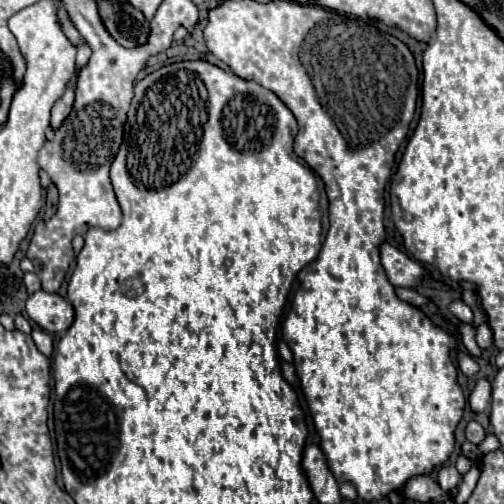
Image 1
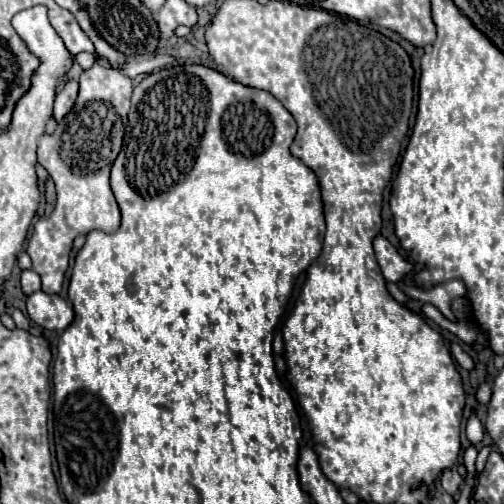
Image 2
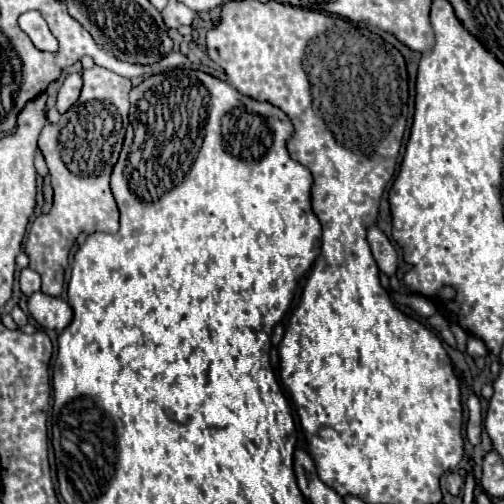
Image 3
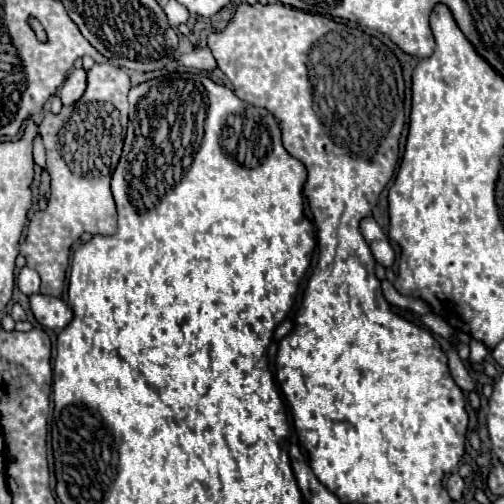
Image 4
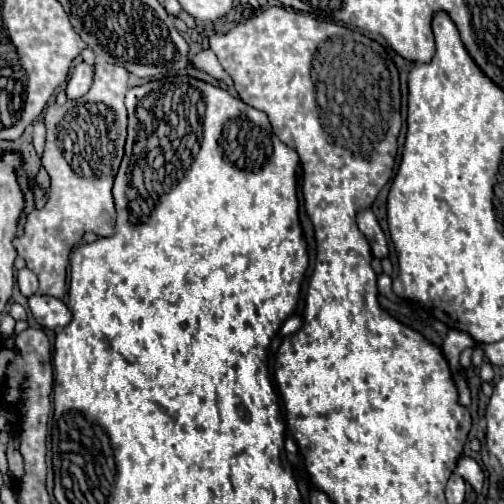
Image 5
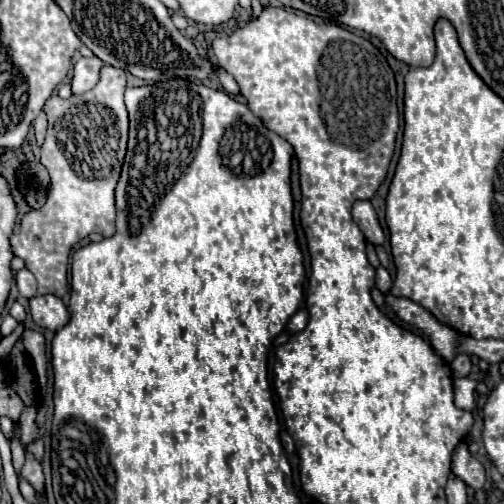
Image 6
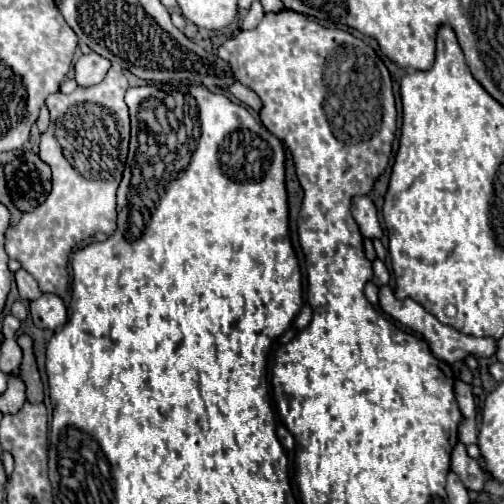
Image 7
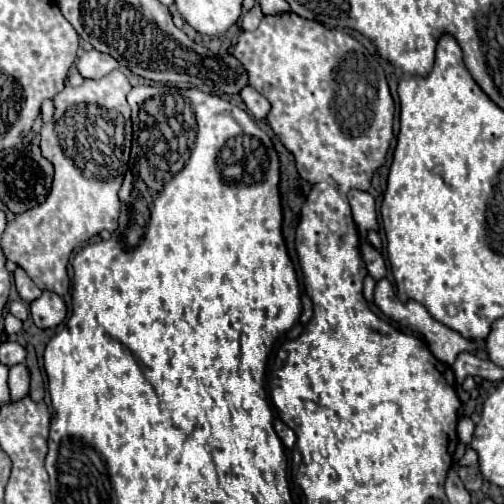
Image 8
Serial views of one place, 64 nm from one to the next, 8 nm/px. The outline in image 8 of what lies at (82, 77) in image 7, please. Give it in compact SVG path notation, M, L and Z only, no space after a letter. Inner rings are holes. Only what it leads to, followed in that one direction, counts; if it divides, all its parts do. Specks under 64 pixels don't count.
M90 50L90 52L84 52L80 58L78 58L78 72L84 76L84 78L100 78L100 76L106 76L108 72L116 70L118 68L118 62L104 54L104 52L98 52L98 50Z

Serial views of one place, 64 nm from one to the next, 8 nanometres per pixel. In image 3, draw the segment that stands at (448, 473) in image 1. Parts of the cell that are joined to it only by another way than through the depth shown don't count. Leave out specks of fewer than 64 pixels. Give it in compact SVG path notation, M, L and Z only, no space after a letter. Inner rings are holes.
M450 472L450 474L446 476L446 490L448 490L452 496L458 496L460 490L462 490L462 486L464 486L464 480L462 480L462 476L460 476L458 472Z

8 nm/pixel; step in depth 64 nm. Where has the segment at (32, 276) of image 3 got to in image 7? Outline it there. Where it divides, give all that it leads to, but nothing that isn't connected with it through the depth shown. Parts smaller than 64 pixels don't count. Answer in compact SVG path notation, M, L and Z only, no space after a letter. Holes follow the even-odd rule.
M22 268L16 272L16 286L18 286L18 292L20 292L22 300L30 302L30 300L36 300L36 298L42 296L36 280L26 270L22 270Z

